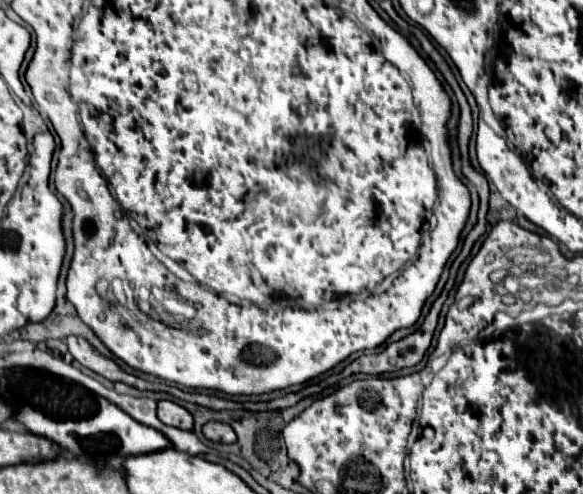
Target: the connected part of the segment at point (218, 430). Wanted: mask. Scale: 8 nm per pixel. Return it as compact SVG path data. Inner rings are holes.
M207 422L203 426L203 436L211 442L225 442L225 444L233 444L237 440L233 428L221 422Z

